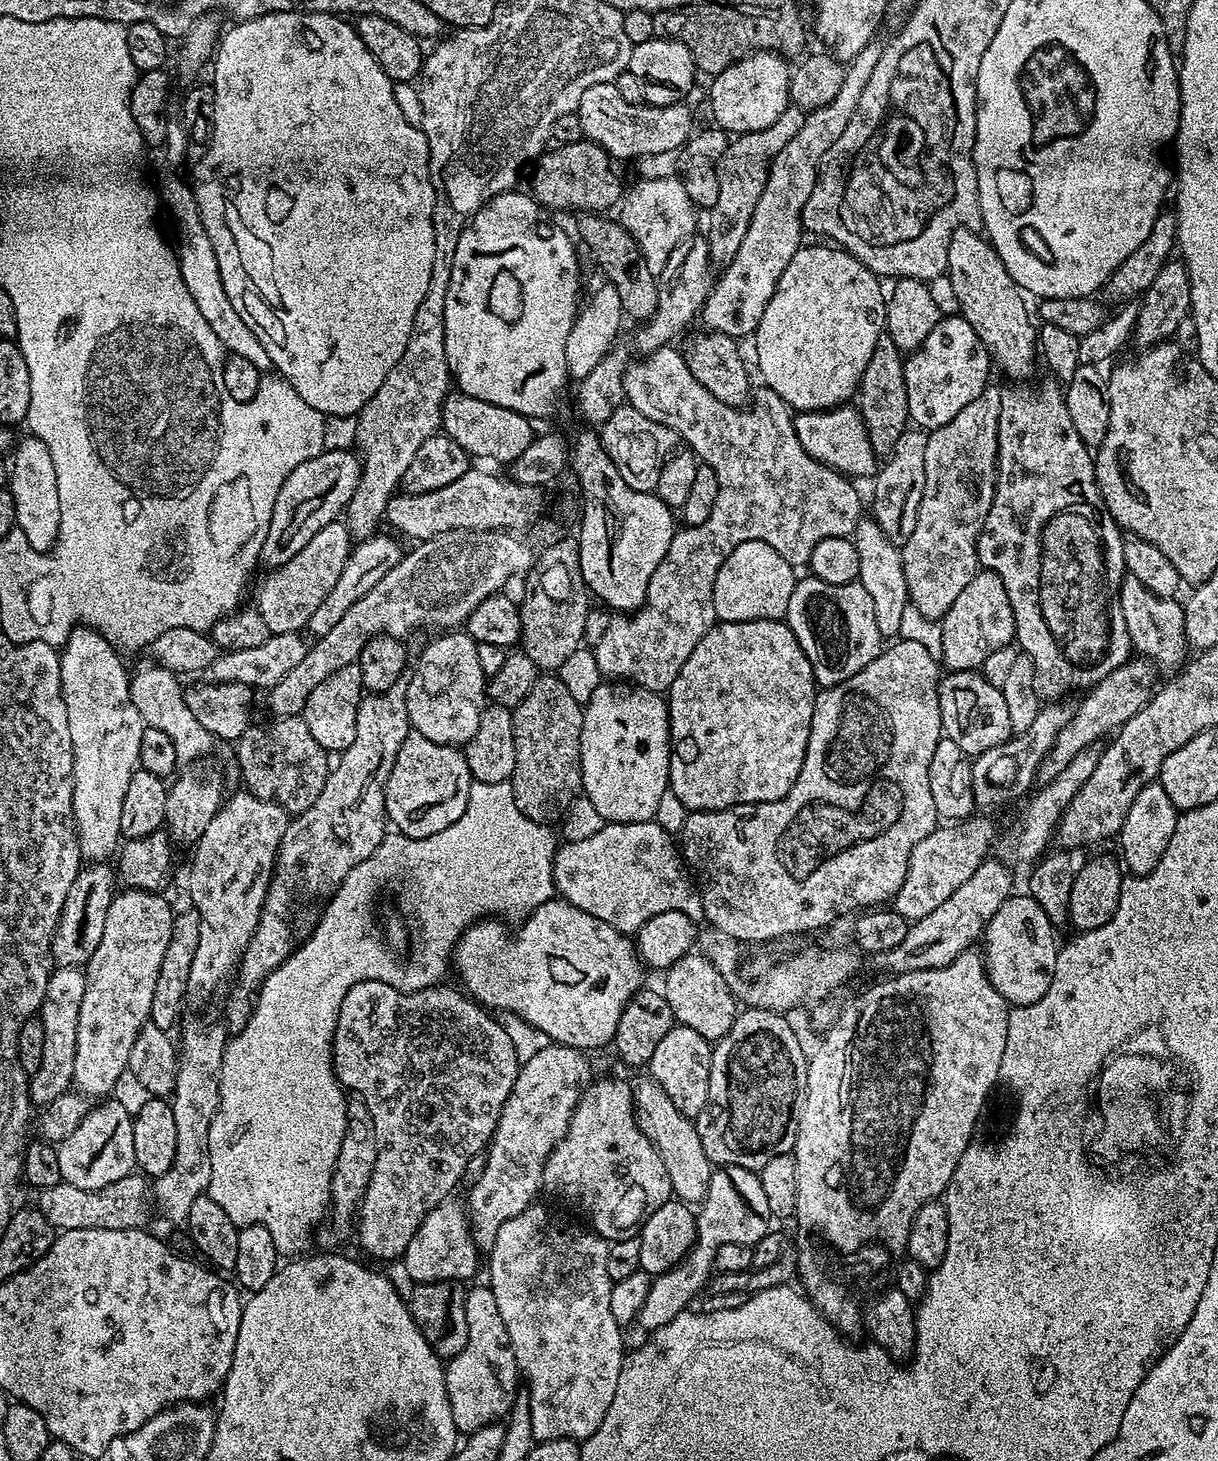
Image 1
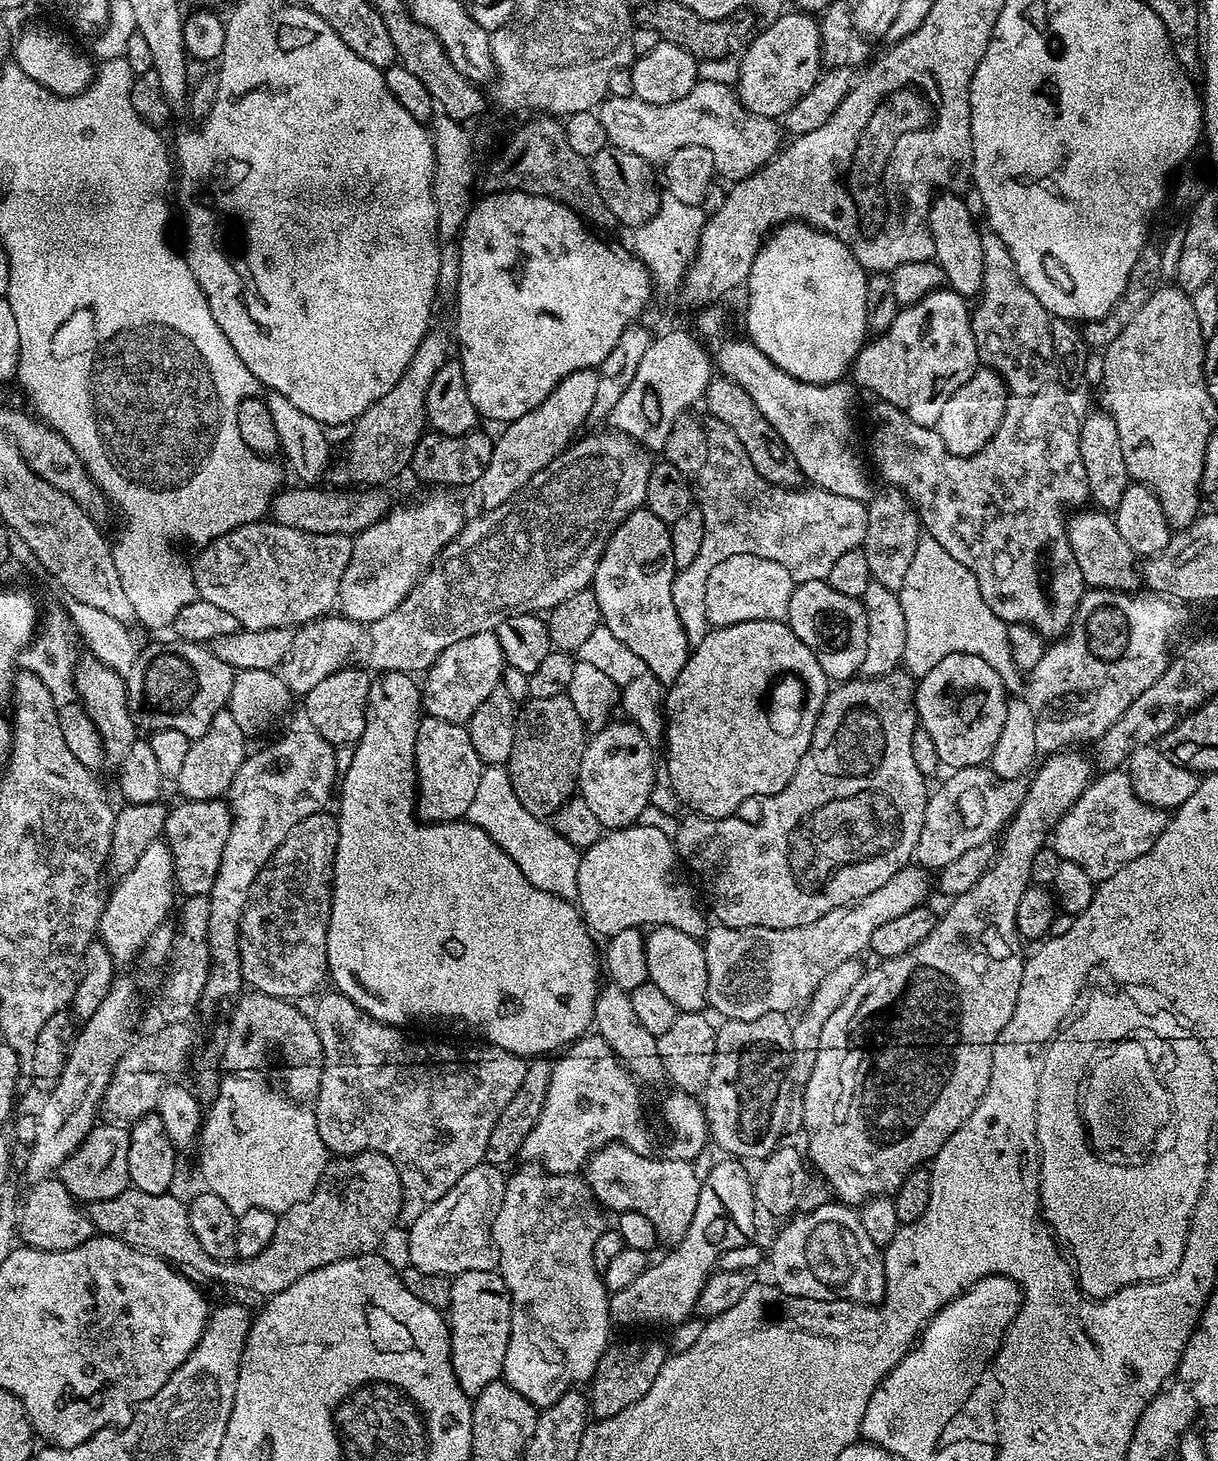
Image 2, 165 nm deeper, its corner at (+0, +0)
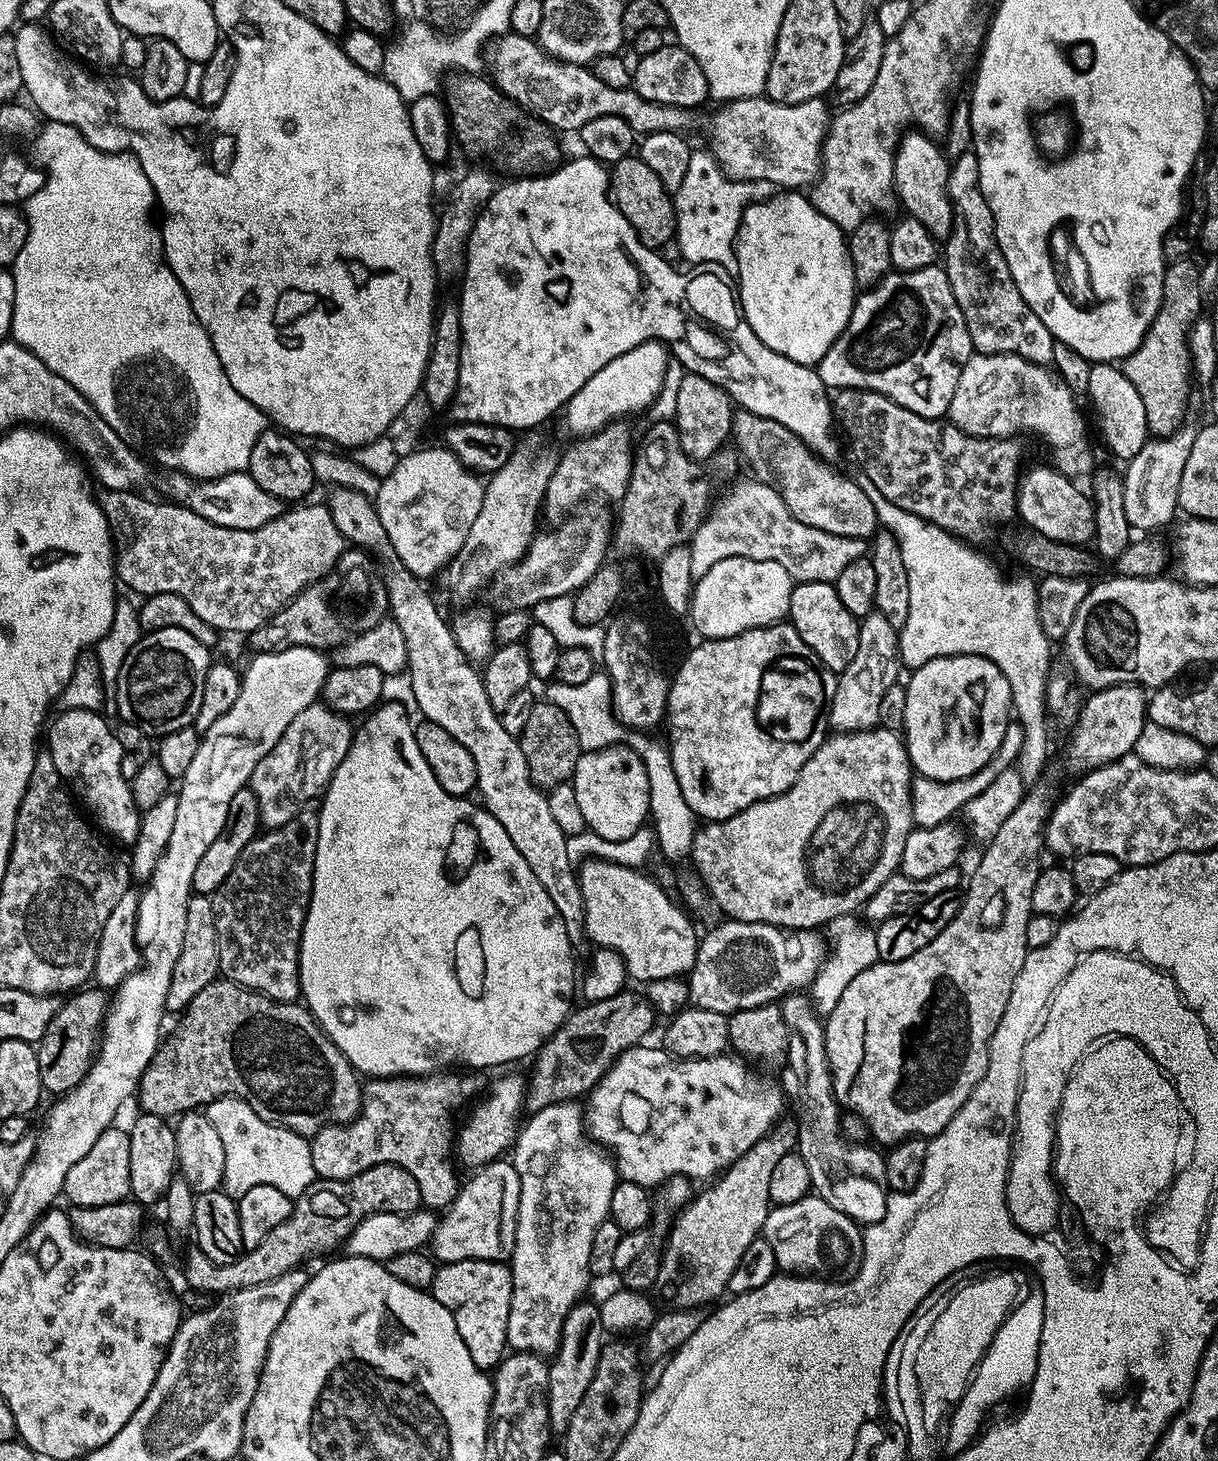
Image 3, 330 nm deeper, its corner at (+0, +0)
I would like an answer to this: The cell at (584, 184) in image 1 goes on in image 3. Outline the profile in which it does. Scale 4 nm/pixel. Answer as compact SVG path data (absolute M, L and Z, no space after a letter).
M629 154L624 160L611 165L610 168L610 195L616 209L624 215L626 222L636 232L636 237L645 244L647 248L663 249L663 244L673 239L676 226L676 214L674 211L674 200L669 189L662 186L662 182L635 155Z

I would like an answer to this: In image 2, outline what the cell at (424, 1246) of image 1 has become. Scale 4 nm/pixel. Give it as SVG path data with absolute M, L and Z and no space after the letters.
M487 1162L466 1170L448 1192L439 1193L436 1200L408 1232L408 1261L411 1267L426 1274L455 1278L466 1270L493 1270L498 1264L496 1243L492 1241L494 1218L504 1201L503 1176L497 1165Z

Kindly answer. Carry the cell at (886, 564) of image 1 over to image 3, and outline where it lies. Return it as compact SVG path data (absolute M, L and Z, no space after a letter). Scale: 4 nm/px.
M873 610L860 620L858 654L854 654L854 662L850 662L850 666L839 673L832 705L829 706L829 725L837 733L847 734L877 727L881 723L880 703L899 672L902 672L902 665L898 630L890 626L880 612Z

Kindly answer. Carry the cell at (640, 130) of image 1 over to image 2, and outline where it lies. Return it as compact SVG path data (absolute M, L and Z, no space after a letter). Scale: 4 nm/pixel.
M700 80L686 98L669 104L642 102L634 94L626 98L608 96L600 101L598 115L615 147L649 162L668 160L682 146L706 146L714 154L717 173L728 182L753 176L770 164L782 147L782 128L773 117L747 112L729 85L709 80Z

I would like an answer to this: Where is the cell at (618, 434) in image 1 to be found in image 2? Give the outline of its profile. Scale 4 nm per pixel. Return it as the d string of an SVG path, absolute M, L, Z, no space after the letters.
M618 430L607 431L592 434L582 440L573 441L567 450L560 454L550 466L544 467L542 471L536 474L524 488L515 489L509 495L508 501L503 503L502 506L485 509L481 511L482 514L473 519L471 517L465 523L459 534L456 535L456 539L444 547L439 559L416 581L416 585L409 590L405 600L398 606L394 606L394 610L390 610L390 614L386 614L386 618L378 618L370 626L370 632L372 632L372 664L376 667L376 670L423 674L435 662L438 654L442 654L442 650L446 650L446 646L454 646L454 642L458 642L462 638L470 638L474 634L485 631L487 624L484 623L488 619L491 621L501 614L511 614L518 611L540 614L545 610L555 608L558 604L563 604L566 598L570 598L575 592L585 591L591 585L592 569L602 548L602 537L609 531L610 526L619 524L631 512L645 505L646 501L644 500L651 487L649 478L654 463L654 458L651 458L653 455L649 452L649 449L640 444L639 441Z

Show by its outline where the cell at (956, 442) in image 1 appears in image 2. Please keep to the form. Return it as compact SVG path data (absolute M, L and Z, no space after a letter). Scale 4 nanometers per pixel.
M977 367L970 382L958 386L958 390L950 394L950 402L946 402L942 415L938 417L935 429L942 438L944 450L955 456L973 456L983 450L998 430L1007 405L1008 388L1000 373L993 368Z

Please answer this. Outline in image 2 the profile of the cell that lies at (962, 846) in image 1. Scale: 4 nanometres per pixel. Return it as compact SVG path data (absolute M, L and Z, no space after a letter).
M909 866L898 870L890 882L885 882L874 890L874 894L866 894L866 898L858 898L853 904L844 908L835 908L822 918L810 922L806 926L793 928L763 928L750 926L749 928L731 928L717 923L709 927L702 943L706 954L706 972L708 974L708 1004L710 1008L724 1020L753 1020L762 1018L762 1014L771 1012L791 1013L791 1008L801 1000L807 1001L815 988L822 982L822 978L830 973L839 963L847 959L859 957L869 951L868 943L878 926L899 918L910 910L921 907L928 896L929 869L923 866Z

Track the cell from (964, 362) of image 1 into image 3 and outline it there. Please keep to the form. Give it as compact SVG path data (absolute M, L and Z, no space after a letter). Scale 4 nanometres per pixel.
M943 267L913 272L889 270L857 295L850 322L846 322L842 334L838 334L830 350L826 350L818 371L828 390L862 388L868 394L877 392L927 420L939 420L947 417L950 398L954 398L954 386L958 386L958 374L962 374L962 366L966 366L973 354L970 330L966 330L964 315L954 298L954 290L950 290Z

